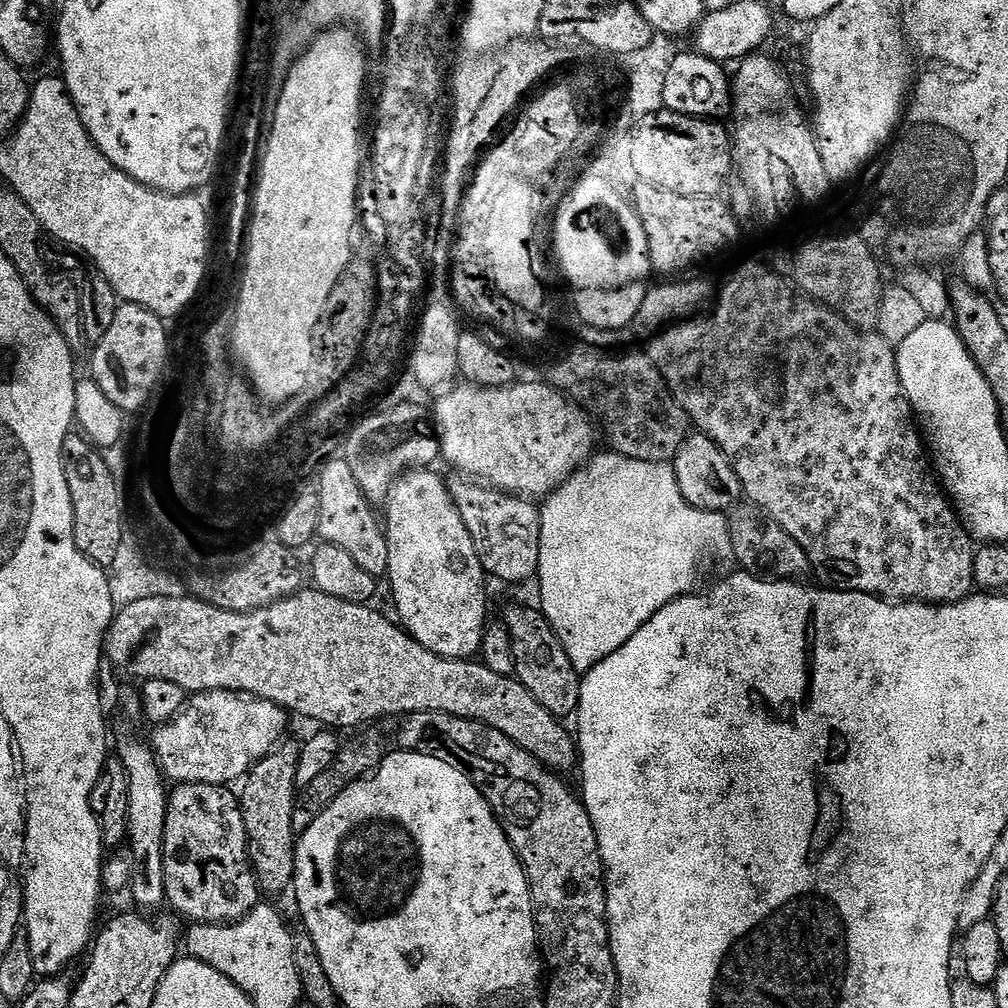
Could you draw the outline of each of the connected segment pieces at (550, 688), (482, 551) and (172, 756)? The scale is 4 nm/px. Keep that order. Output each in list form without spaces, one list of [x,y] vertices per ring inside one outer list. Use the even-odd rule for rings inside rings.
[[[516,604],[505,610],[502,619],[512,644],[515,679],[519,680],[522,686],[526,686],[526,690],[530,690],[530,694],[534,694],[534,698],[542,706],[546,706],[550,715],[557,718],[571,717],[580,701],[581,673],[576,672],[570,658],[566,658],[566,650],[552,632],[544,613],[532,608],[523,608]]]
[[[464,478],[451,481],[452,501],[470,530],[474,550],[489,577],[497,576],[508,584],[520,584],[532,580],[538,566],[538,546],[540,545],[540,513],[533,501],[506,492],[469,482]]]
[[[202,692],[193,695],[171,721],[155,729],[150,747],[156,753],[156,763],[173,785],[218,784],[231,785],[247,776],[262,757],[268,755],[285,739],[289,713],[274,702],[245,692]]]

